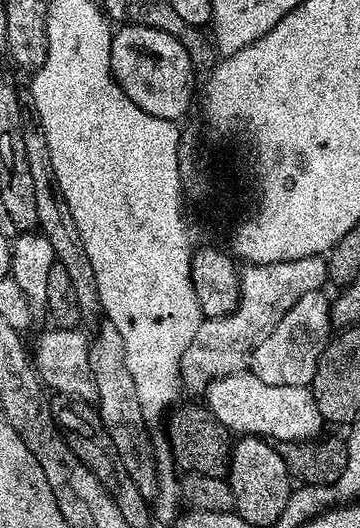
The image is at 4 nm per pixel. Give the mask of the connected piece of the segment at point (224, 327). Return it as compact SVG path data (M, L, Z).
M321 255L301 257L297 261L277 261L269 264L252 263L244 266L239 280L239 307L225 317L204 319L203 324L197 329L193 341L189 341L189 349L185 349L185 353L181 357L179 378L182 386L184 388L192 387L193 390L203 393L206 392L212 379L220 375L231 375L234 371L244 370L250 364L251 354L255 352L255 347L261 345L261 341L265 341L265 337L269 333L273 333L277 321L281 321L281 317L285 317L285 313L289 309L293 309L293 305L301 296L310 291L320 290L327 282L327 261Z

